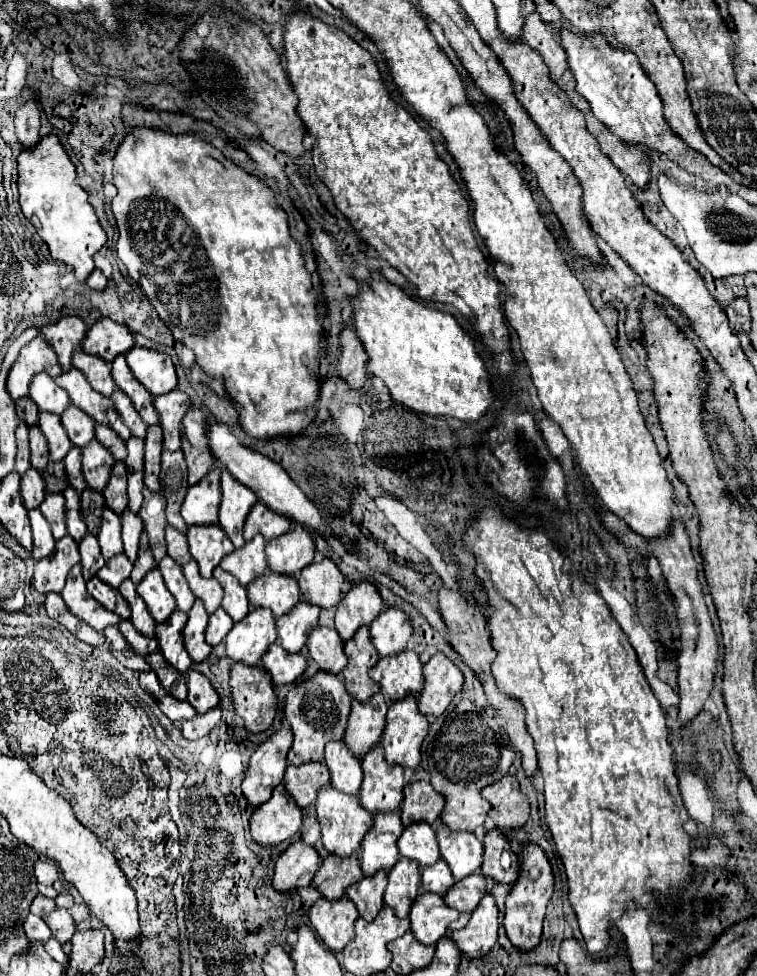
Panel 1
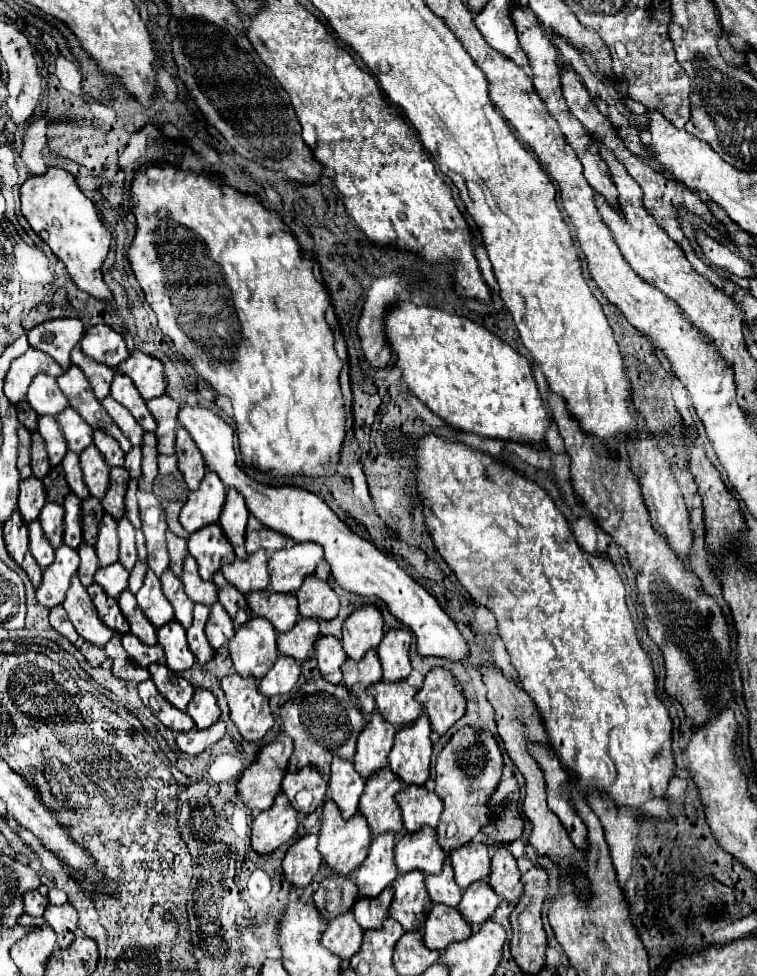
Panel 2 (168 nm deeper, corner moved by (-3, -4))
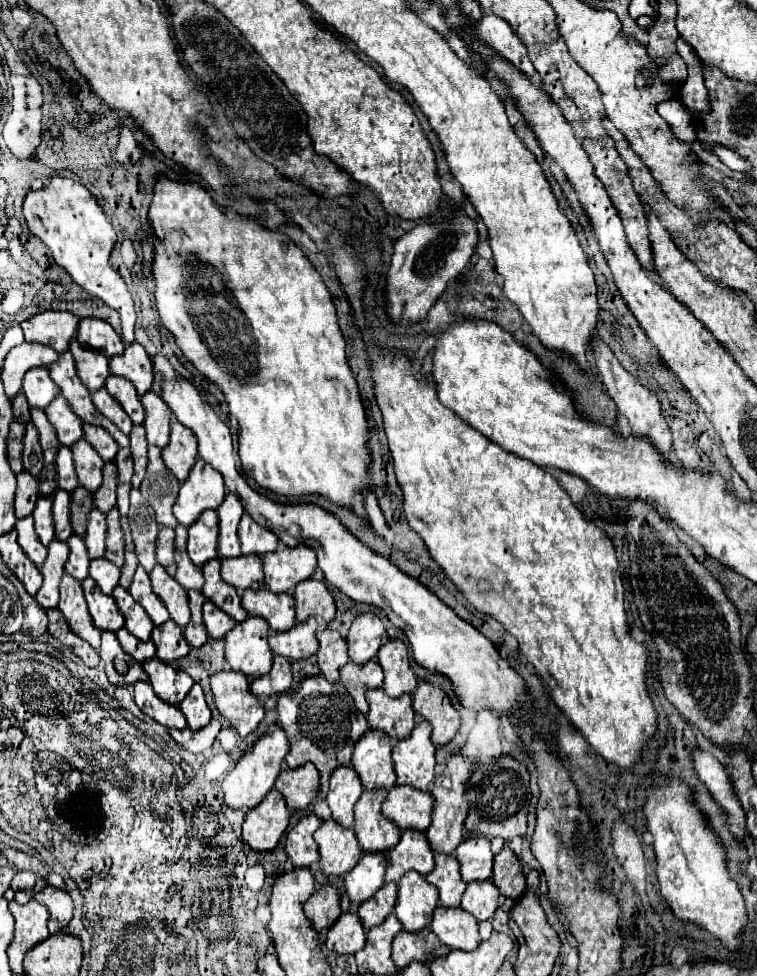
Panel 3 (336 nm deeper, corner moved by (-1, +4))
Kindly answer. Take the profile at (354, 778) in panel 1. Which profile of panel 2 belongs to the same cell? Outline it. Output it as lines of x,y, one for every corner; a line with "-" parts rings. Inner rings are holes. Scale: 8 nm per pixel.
333,757
331,777
329,777
329,789
331,789
329,797
333,803
337,803
345,819
357,813
363,787
365,787
365,779
355,771
353,763
341,757

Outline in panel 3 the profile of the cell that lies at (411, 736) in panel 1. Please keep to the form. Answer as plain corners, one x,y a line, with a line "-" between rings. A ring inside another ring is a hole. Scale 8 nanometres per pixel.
421,719
413,733
393,747
393,767
397,785
411,785
425,791
435,779
435,745
431,741
431,725

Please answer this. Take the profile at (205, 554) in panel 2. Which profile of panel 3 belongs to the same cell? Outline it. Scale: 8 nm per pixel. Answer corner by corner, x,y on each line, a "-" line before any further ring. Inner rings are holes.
215,511
203,513
203,517
199,517
199,521
195,521
195,525
189,527
187,553
197,567
203,567
211,559
219,559
217,537
219,537
219,527

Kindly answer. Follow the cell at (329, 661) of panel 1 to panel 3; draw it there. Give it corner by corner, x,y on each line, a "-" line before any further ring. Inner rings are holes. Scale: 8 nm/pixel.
331,629
317,633
319,651
317,651
317,663
323,673
323,677
331,683
339,681
339,669
349,661
347,657
347,641

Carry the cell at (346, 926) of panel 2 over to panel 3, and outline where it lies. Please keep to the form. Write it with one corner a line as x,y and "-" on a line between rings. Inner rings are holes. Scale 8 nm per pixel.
341,913
341,917
329,927
325,947
339,955
357,953
365,945
363,925
357,915

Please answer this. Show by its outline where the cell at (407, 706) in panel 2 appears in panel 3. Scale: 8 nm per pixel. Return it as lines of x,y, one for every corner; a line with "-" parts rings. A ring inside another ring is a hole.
381,687
367,689
365,695
369,703
367,721
371,729
381,729
393,739
409,737
411,729
415,727
415,711
411,707
411,701
403,701
403,697
393,699

